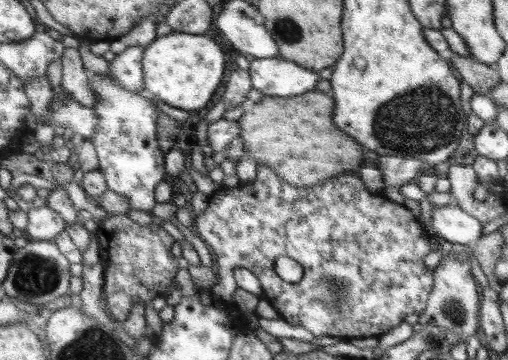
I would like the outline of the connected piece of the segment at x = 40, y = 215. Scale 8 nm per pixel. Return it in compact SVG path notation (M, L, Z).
M49 206L28 207L27 214L28 224L24 230L31 240L53 240L68 228L66 220Z

